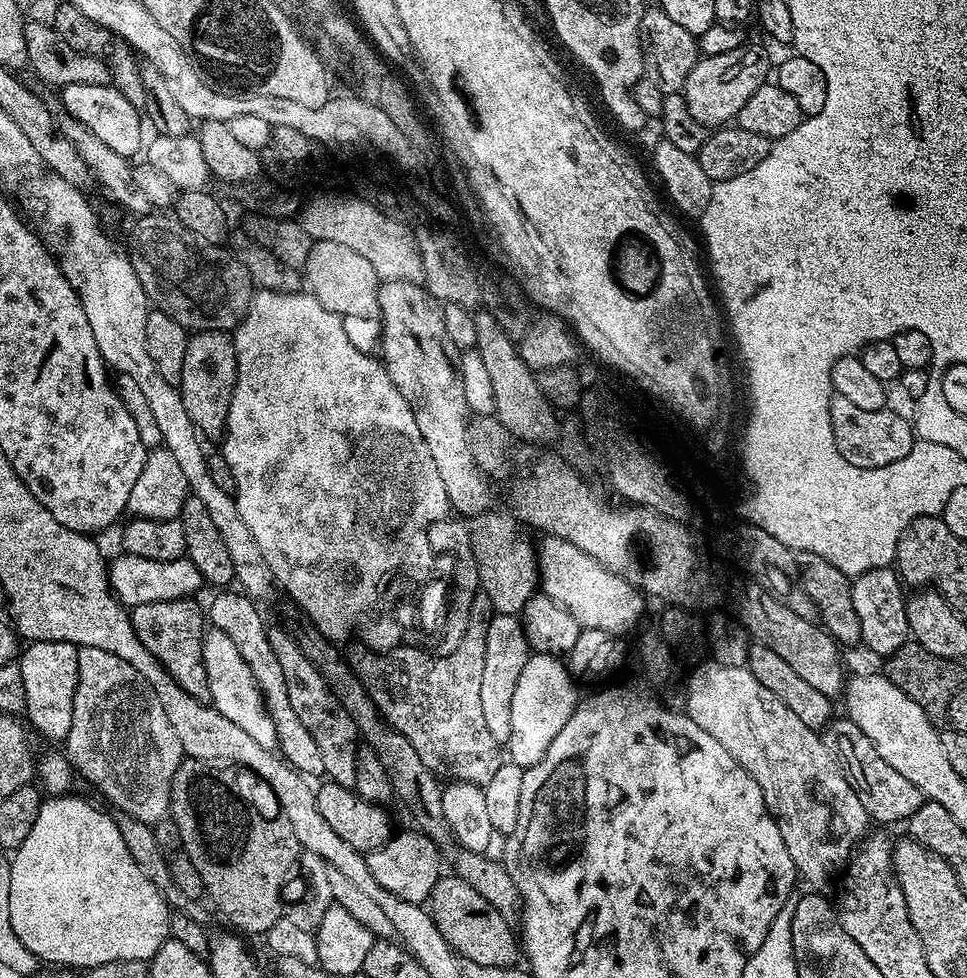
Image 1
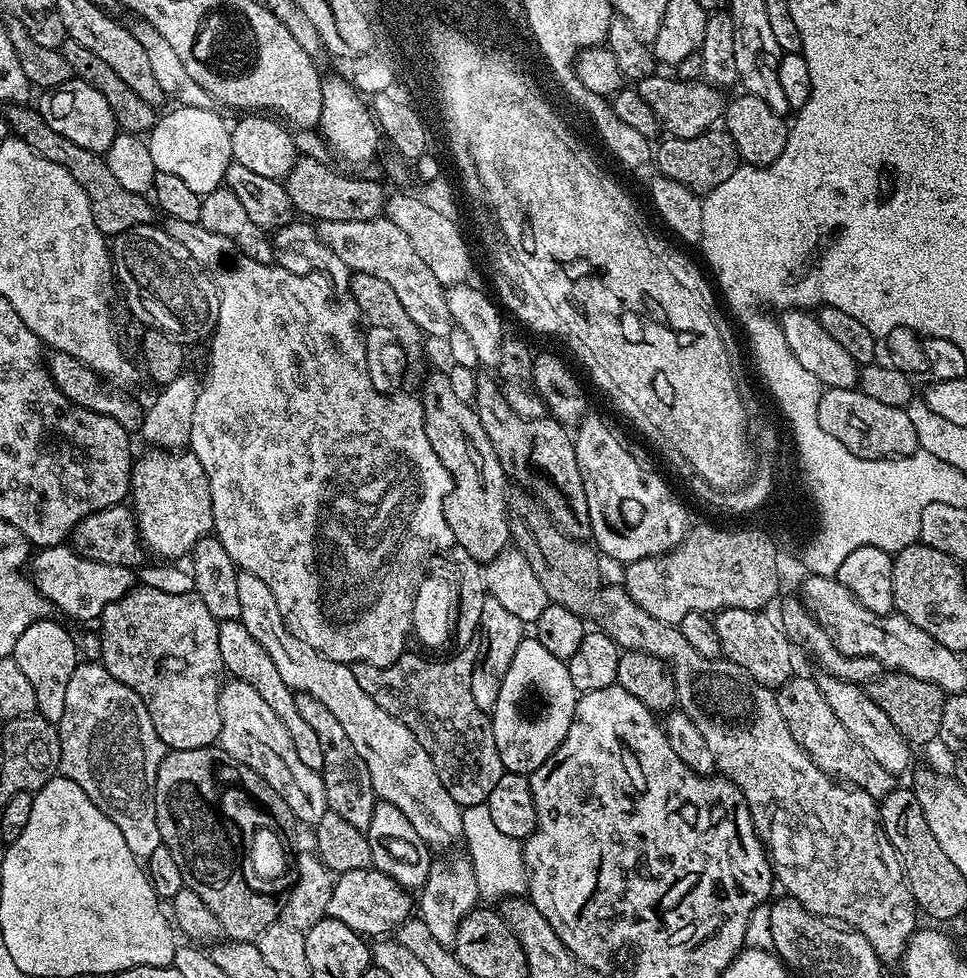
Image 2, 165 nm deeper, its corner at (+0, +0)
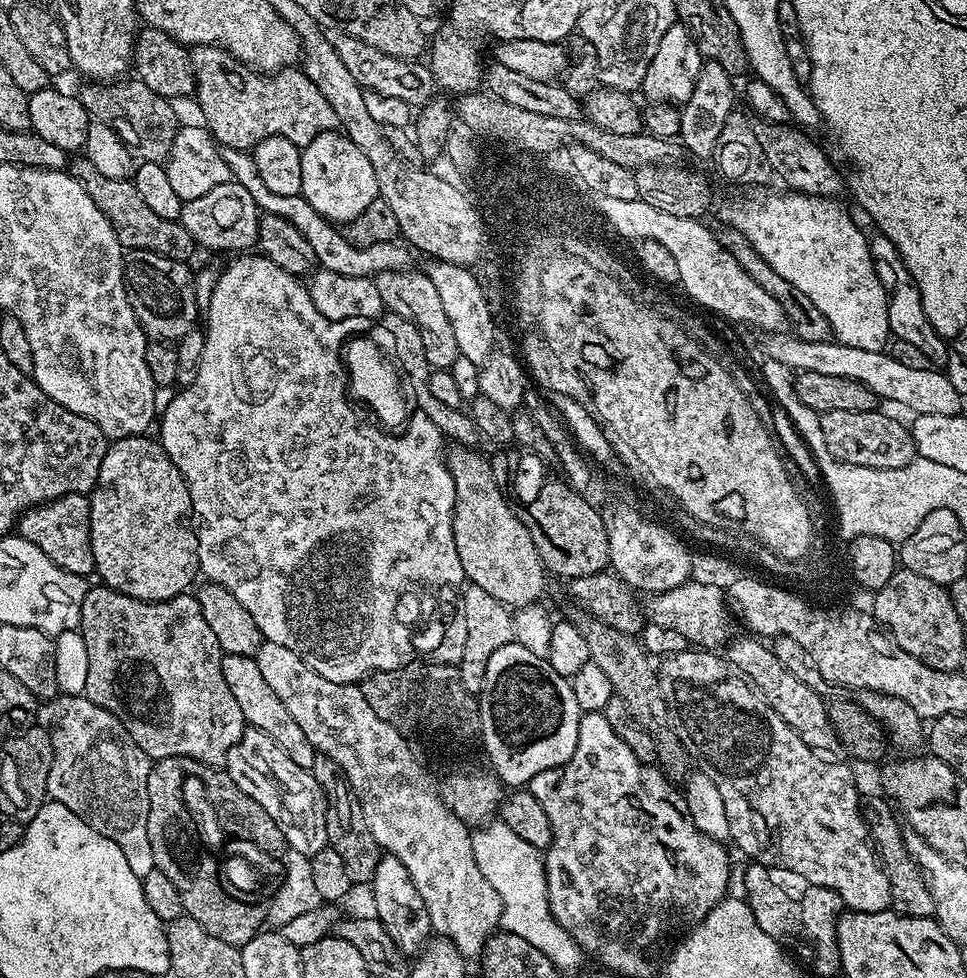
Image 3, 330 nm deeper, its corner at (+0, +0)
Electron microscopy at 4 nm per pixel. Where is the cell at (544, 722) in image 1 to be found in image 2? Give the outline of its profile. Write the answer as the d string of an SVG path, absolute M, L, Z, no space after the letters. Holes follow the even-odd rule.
M525 638L514 650L506 678L502 678L502 690L498 690L498 702L494 702L490 713L494 742L505 772L528 776L558 750L570 730L577 699L567 663L554 658L550 650L542 647L542 642Z

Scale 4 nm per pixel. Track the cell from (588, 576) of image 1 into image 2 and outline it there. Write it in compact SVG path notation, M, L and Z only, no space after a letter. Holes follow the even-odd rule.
M616 586L616 588L601 587L598 597L598 612L599 608L601 616L599 627L615 644L619 644L621 649L629 652L645 652L668 665L668 670L672 674L672 681L676 687L676 702L679 711L684 712L690 718L690 721L694 722L699 733L702 734L703 741L706 742L707 748L710 749L713 755L715 771L724 779L735 782L738 790L742 790L742 794L746 798L746 806L750 806L750 818L754 822L756 833L760 835L760 840L764 843L768 858L772 862L772 874L775 883L779 887L781 884L784 887L783 891L787 895L793 896L801 906L813 912L815 916L822 916L833 922L839 922L845 928L851 928L854 932L862 933L870 942L870 946L874 946L876 956L882 962L888 962L888 960L899 961L906 950L908 939L912 937L913 932L918 927L918 921L916 921L918 909L914 898L910 894L908 880L904 877L904 865L900 863L900 856L894 850L890 838L884 836L884 831L880 825L880 805L878 801L870 794L866 794L866 790L851 787L844 782L837 782L833 777L826 775L806 755L804 748L798 746L794 734L790 734L790 726L786 726L786 718L782 718L782 710L778 710L776 692L767 688L764 684L759 684L754 678L750 678L750 674L746 674L746 670L742 670L742 666L738 666L732 660L723 658L702 658L702 654L698 654L698 650L694 650L694 646L690 646L690 642L686 642L686 638L682 638L677 625L658 622L658 618L654 618L654 614L646 614L646 610L642 610L642 606L638 606L638 602L634 602L634 598L630 598L630 594L623 586Z

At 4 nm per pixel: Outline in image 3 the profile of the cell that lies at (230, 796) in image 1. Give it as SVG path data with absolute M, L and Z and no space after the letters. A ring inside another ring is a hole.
M185 756L155 761L148 775L146 790L150 798L146 818L150 850L154 850L156 868L162 870L174 886L178 886L186 915L206 926L206 930L210 930L214 938L222 938L222 942L237 946L250 942L250 938L257 936L265 927L268 904L278 890L280 879L284 877L285 851L281 847L262 850L258 840L228 840L228 836L236 836L239 832L245 832L248 836L262 835L270 828L266 810L262 810L250 794L238 790L236 784L229 782L227 771Z

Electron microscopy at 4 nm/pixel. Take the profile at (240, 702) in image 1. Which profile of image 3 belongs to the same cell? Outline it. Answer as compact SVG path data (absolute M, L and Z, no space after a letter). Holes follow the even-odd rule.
M248 726L242 738L230 750L226 761L226 771L231 783L238 786L262 810L266 810L269 821L284 835L288 848L298 850L298 854L311 857L318 850L328 847L328 798L324 795L315 776L309 769L298 766L270 734Z

